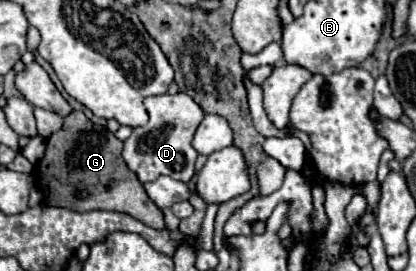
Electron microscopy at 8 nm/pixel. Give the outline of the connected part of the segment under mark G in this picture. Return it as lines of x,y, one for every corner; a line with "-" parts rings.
82,112
64,118
64,126
46,142
46,154
34,168
34,180
48,206
62,206
78,212
114,210
130,214
150,228
162,230
162,210
150,202
142,182
130,174
122,160
122,142
104,126
96,126

